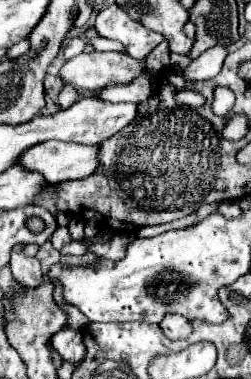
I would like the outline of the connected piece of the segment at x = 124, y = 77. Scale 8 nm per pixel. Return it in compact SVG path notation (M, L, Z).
M80 53L60 69L64 83L88 93L100 93L108 85L128 85L146 73L144 61L124 53Z

